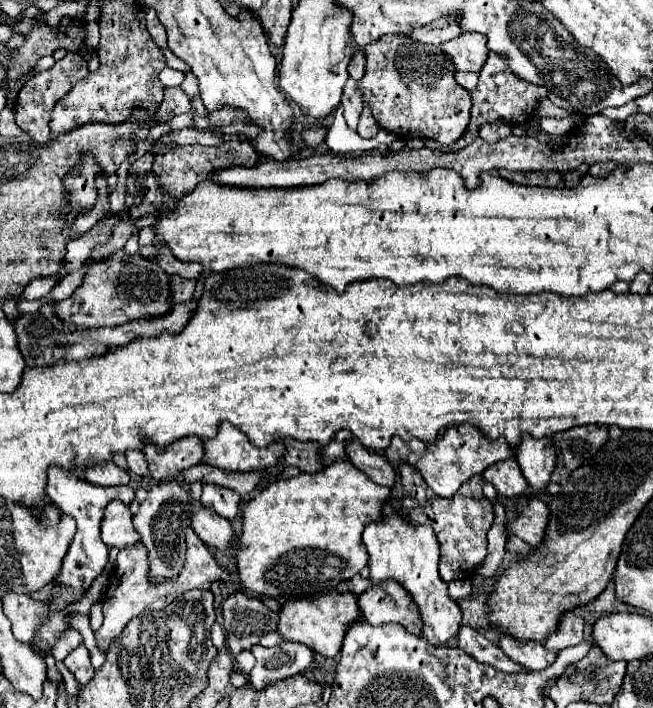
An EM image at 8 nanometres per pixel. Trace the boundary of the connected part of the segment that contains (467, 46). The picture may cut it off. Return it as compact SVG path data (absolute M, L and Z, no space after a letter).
M463 32L455 40L447 40L447 44L441 44L441 52L451 58L457 70L473 70L479 72L487 60L487 46L485 36L475 32Z

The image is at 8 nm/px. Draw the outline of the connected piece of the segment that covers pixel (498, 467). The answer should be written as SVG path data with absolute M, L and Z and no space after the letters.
M507 458L507 460L501 460L499 464L493 464L483 472L483 478L491 482L501 496L507 496L507 498L521 496L527 490L527 482L515 458Z

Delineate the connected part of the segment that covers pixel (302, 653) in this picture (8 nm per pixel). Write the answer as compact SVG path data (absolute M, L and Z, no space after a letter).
M281 642L273 648L257 644L251 652L255 656L255 666L249 674L249 680L257 690L263 688L267 682L301 674L313 662L311 648L295 642Z

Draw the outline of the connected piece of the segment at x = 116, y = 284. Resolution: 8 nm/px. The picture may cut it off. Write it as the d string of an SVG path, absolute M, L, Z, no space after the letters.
M117 250L105 260L89 262L81 286L71 294L71 298L53 302L53 312L63 324L77 328L119 326L137 318L163 316L169 312L169 276L155 260Z

